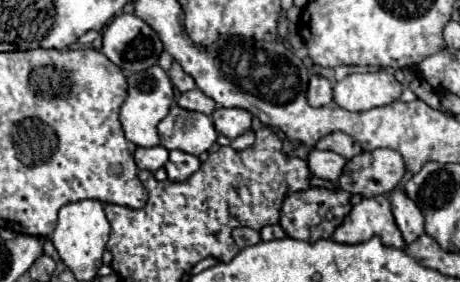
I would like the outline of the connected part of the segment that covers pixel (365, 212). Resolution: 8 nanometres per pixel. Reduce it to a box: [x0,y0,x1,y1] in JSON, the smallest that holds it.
[333,196,405,248]

